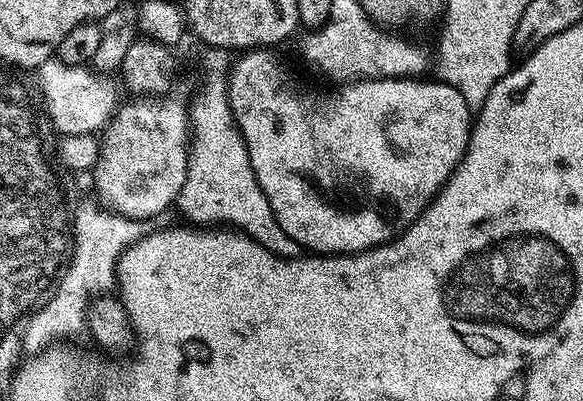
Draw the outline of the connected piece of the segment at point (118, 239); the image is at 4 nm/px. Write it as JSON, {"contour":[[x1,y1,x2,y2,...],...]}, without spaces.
{"contour":[[90,201,79,202,73,210,73,253,62,276,76,279,76,275,88,275,88,279,80,279,80,282,92,283,92,287,85,287,85,290,93,297,115,286,117,261,125,248,140,238,142,228,137,220,123,218]]}

